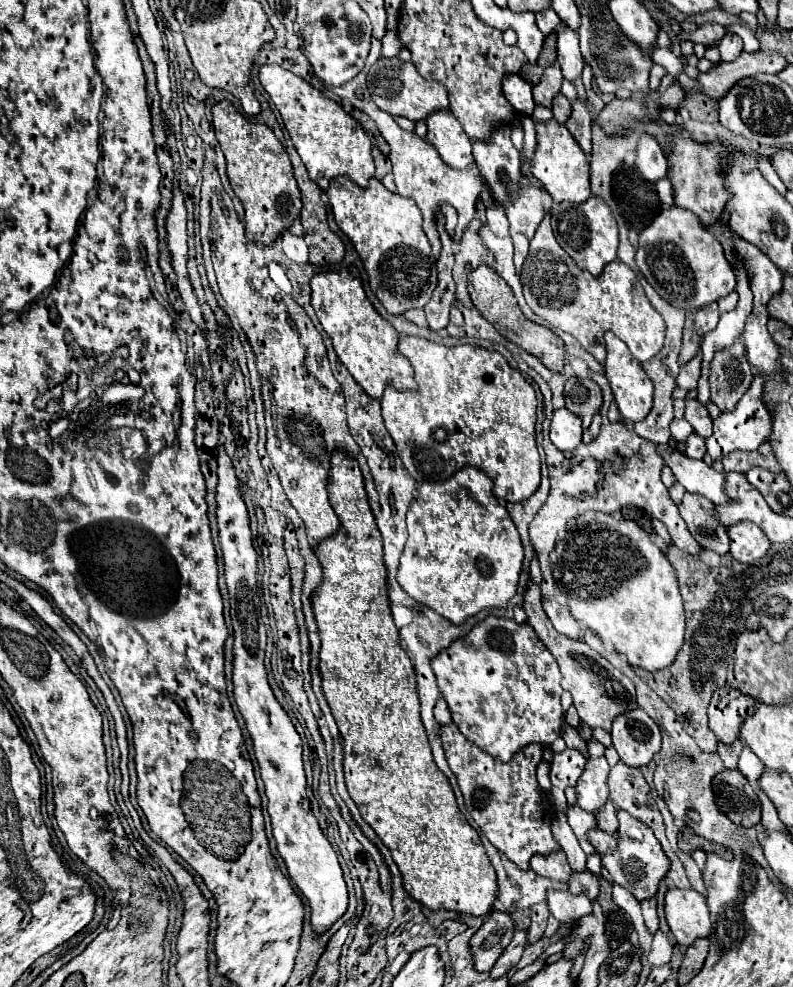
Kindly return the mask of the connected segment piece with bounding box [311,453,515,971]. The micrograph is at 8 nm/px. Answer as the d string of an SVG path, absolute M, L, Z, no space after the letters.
M333 453L331 457L331 471L329 471L329 501L341 521L341 529L337 531L337 535L321 541L317 545L317 559L323 567L323 581L319 585L319 589L313 593L311 597L311 603L313 603L313 613L315 613L315 621L317 621L317 629L319 629L319 635L321 635L321 653L319 653L319 671L321 671L321 679L323 679L323 693L325 693L325 699L331 707L331 713L337 721L337 727L341 731L341 737L343 737L343 753L345 753L345 781L347 781L347 791L351 795L351 799L355 801L355 805L359 807L359 813L361 817L375 829L375 833L379 835L379 839L383 841L383 845L389 847L391 855L393 855L393 861L397 863L401 875L403 875L403 887L405 891L415 899L419 901L421 905L429 907L429 909L447 909L447 911L457 911L457 913L467 913L467 915L475 915L475 917L485 917L485 923L477 929L477 933L471 937L471 949L473 949L473 961L475 961L475 969L477 971L491 971L493 963L501 957L501 951L505 951L505 947L509 945L509 939L513 937L513 931L515 931L515 925L513 925L513 919L503 913L503 911L495 911L493 909L493 903L497 899L497 873L495 873L495 867L491 865L487 853L485 853L485 847L477 835L477 831L465 821L465 817L461 815L459 807L457 807L457 799L455 799L455 793L451 789L451 783L445 775L441 775L441 771L437 771L437 765L433 763L433 757L431 757L431 747L429 747L429 741L427 741L427 735L425 735L425 727L421 723L421 717L419 717L419 697L417 697L417 685L415 685L415 671L413 671L413 665L411 665L411 659L407 655L407 651L401 647L401 641L399 641L399 631L393 623L393 617L391 617L391 609L389 609L389 593L387 593L387 569L385 569L385 563L383 563L383 541L381 541L381 533L377 529L377 523L375 523L375 517L371 513L371 507L367 503L367 495L365 495L365 487L363 487L363 475L359 471L359 465L355 459L347 457L347 455L341 455L341 453Z

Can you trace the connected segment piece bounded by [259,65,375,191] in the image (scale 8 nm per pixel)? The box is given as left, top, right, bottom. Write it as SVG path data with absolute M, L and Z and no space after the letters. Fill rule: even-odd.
M263 65L259 69L259 81L269 93L277 111L285 121L285 129L303 159L309 177L325 191L329 179L337 175L349 175L359 187L367 187L369 179L375 175L375 165L371 157L371 141L363 127L341 109L339 103L325 97L321 91L311 87L305 79L293 75L279 65Z

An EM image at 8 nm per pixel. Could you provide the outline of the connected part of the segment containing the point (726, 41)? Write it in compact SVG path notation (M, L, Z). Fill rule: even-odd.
M727 33L721 43L719 43L719 51L721 51L721 61L733 61L737 59L737 55L743 51L743 41L739 35L735 33Z

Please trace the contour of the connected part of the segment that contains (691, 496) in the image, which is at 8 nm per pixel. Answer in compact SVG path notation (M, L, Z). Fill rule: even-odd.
M685 493L679 505L679 513L703 549L717 551L719 555L729 551L727 527L723 527L715 517L715 505L709 499L695 493Z

